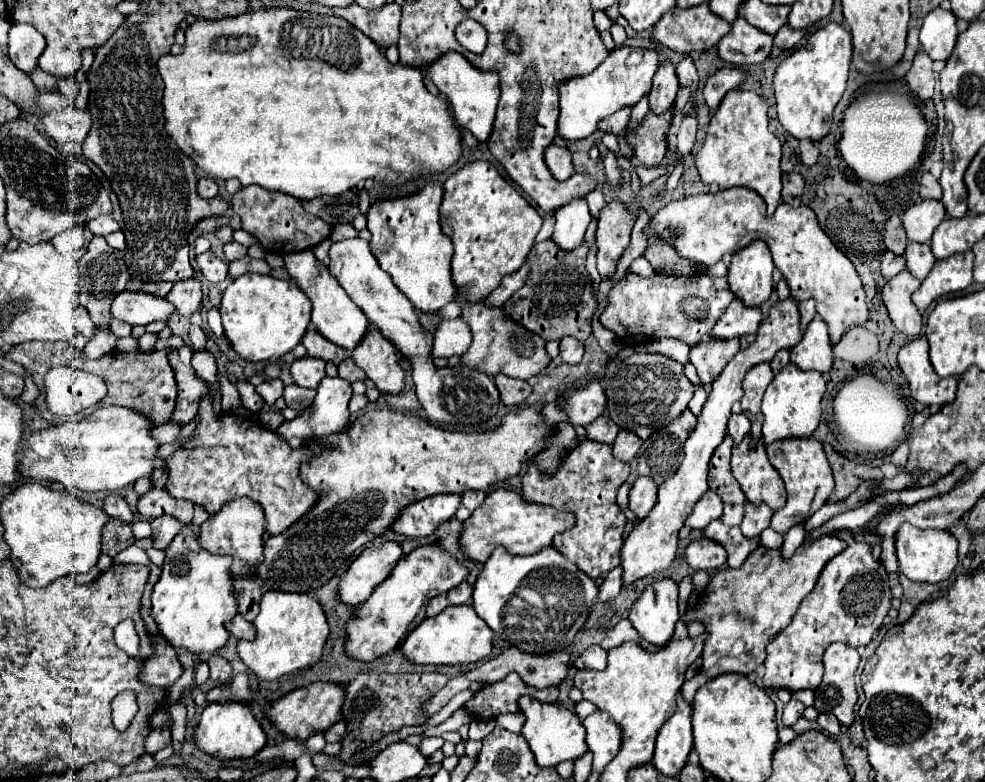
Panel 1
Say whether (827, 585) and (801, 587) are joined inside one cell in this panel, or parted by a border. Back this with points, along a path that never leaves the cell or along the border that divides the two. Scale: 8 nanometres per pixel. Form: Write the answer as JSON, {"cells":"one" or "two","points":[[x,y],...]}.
{"cells":"two","points":[[766,659],[767,645],[792,623],[793,617],[800,609],[800,604],[813,592],[825,565],[835,555],[846,549],[845,541],[832,534]]}

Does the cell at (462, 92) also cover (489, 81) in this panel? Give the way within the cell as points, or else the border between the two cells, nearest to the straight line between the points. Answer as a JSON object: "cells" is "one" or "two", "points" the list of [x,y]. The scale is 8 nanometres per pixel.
{"cells":"one","points":[[476,93]]}

